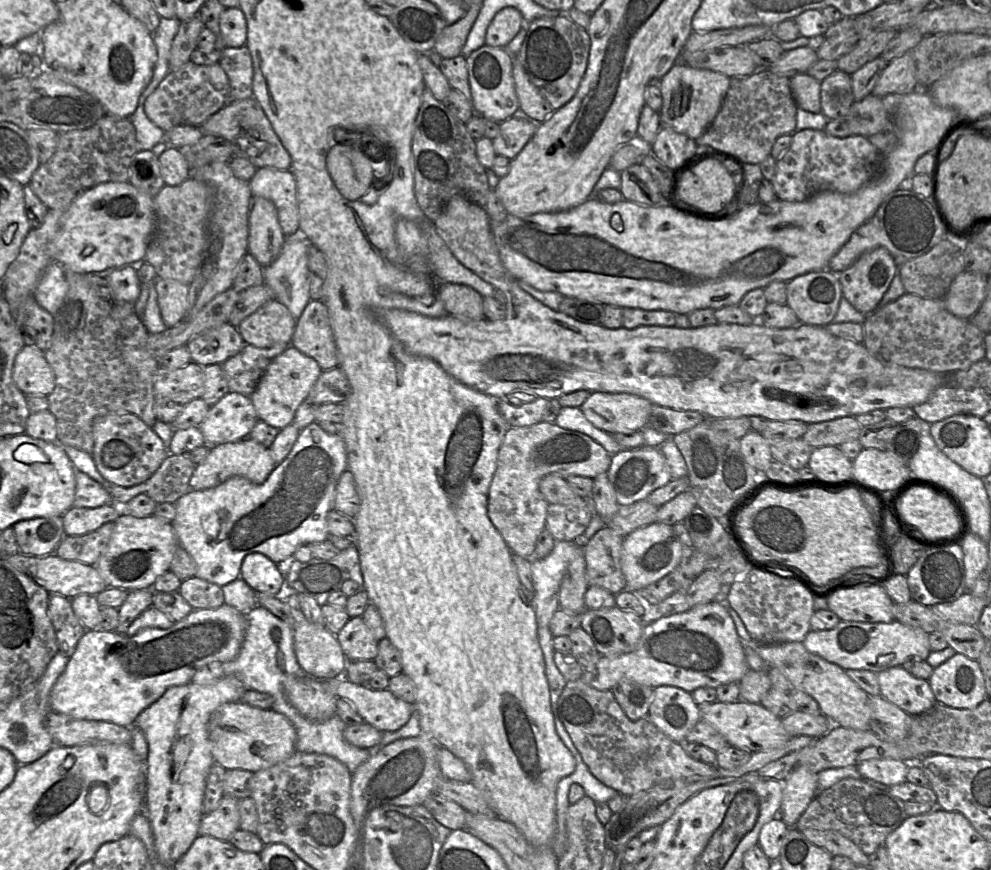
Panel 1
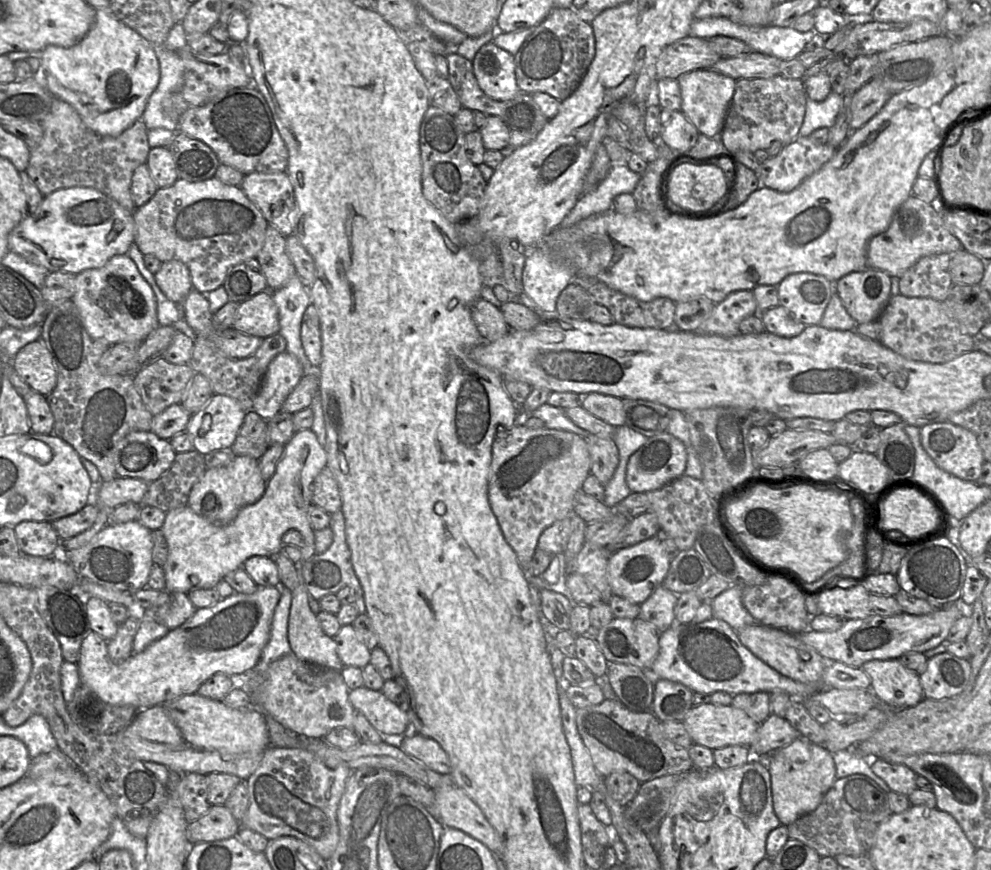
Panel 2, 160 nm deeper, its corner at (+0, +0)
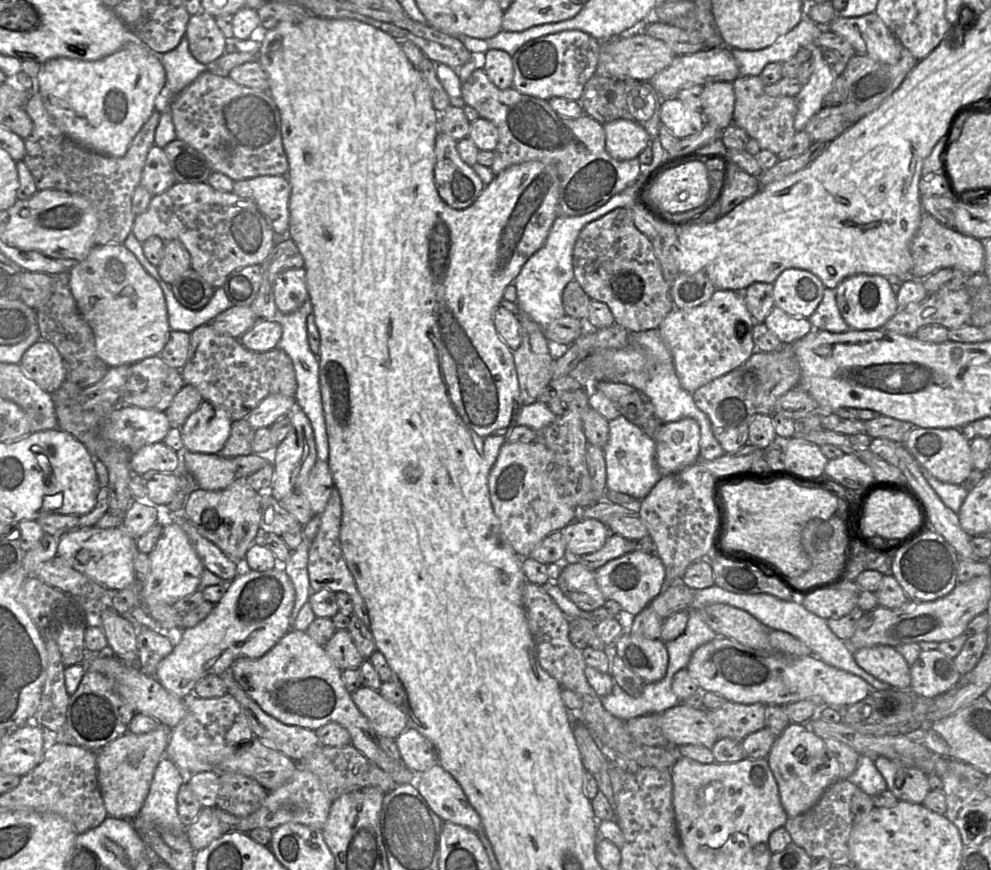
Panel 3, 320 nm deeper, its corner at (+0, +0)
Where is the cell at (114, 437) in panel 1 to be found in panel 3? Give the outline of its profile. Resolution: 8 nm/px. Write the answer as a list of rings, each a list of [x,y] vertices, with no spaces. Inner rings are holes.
[[[164,442],[143,446],[130,459],[133,474],[147,472],[178,472],[182,465],[182,454],[168,447]]]

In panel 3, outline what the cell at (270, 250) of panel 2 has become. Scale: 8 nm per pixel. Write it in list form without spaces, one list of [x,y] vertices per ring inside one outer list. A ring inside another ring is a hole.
[[[291,268],[282,272],[274,282],[273,293],[278,314],[298,310],[308,300],[305,269]]]

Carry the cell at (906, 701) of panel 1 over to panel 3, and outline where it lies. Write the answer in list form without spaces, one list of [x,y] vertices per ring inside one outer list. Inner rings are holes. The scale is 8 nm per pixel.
[[[889,645],[863,647],[853,653],[854,660],[867,673],[888,683],[891,689],[910,689],[910,665]]]

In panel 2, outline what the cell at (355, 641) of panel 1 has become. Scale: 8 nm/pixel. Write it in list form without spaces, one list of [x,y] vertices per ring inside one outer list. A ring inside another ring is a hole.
[[[351,624],[342,625],[333,638],[336,642],[338,657],[344,666],[363,669],[370,663],[371,651],[359,639]]]

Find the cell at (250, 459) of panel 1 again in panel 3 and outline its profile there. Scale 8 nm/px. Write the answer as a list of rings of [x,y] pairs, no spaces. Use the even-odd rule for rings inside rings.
[[[237,477],[229,487],[221,491],[207,491],[194,487],[187,497],[183,513],[204,538],[217,545],[236,563],[245,558],[254,542],[260,540],[260,493],[247,483],[246,478]]]

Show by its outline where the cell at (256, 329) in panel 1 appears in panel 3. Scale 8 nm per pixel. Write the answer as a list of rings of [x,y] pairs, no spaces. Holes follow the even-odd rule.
[[[232,306],[211,321],[213,329],[237,340],[256,322],[257,316],[250,306]]]

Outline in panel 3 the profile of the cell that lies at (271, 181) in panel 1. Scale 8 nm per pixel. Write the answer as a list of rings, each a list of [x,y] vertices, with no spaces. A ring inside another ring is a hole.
[[[258,176],[234,182],[232,192],[252,200],[265,217],[274,234],[287,234],[289,228],[290,183],[286,176]]]

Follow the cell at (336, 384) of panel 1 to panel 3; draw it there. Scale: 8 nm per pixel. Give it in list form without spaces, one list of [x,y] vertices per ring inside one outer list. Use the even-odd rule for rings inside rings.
[[[269,394],[250,412],[246,420],[254,430],[270,428],[279,419],[286,417],[295,407],[295,397]]]

